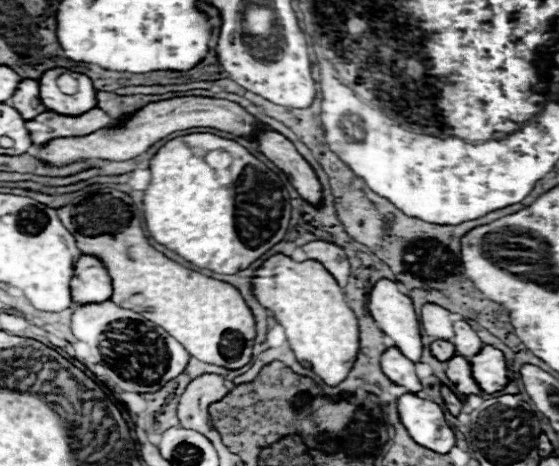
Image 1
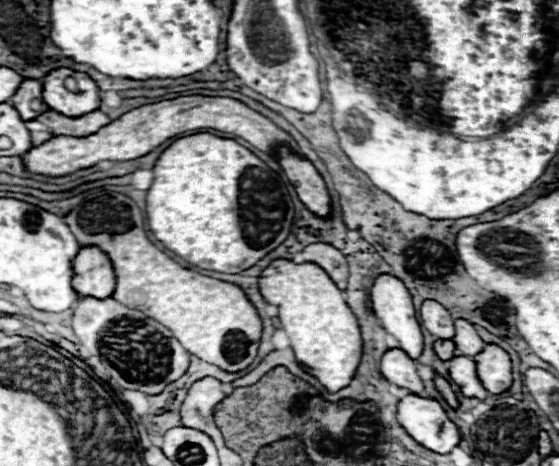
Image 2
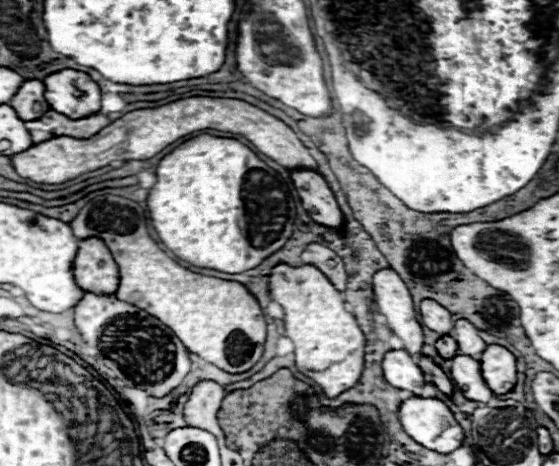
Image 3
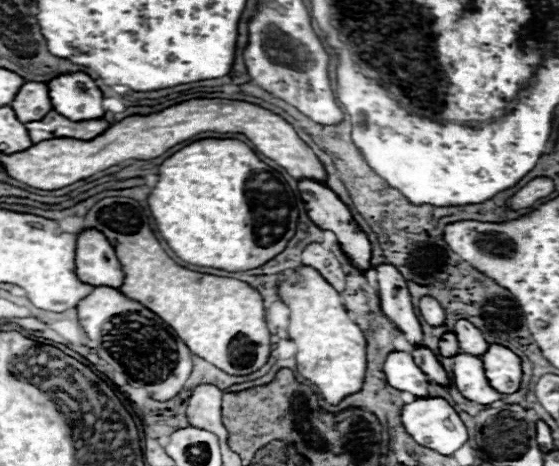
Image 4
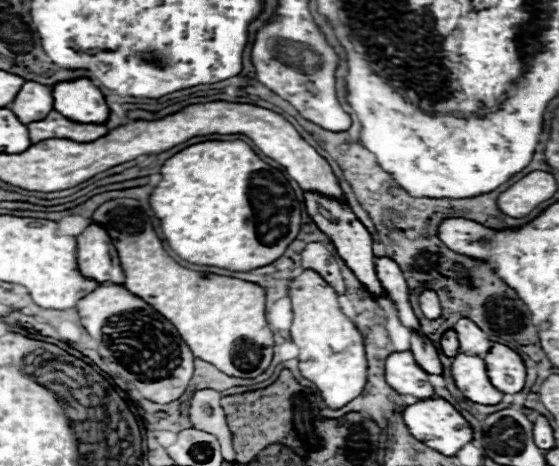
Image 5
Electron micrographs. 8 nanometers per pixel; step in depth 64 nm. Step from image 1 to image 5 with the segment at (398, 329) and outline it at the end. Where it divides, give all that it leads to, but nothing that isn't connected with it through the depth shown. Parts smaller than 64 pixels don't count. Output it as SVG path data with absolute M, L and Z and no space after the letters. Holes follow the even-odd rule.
M380 256L380 258L376 258L376 276L382 282L382 286L386 288L386 292L390 292L388 298L396 306L402 324L410 330L420 330L418 318L408 300L408 284L406 284L406 278L404 278L400 266L392 258Z

